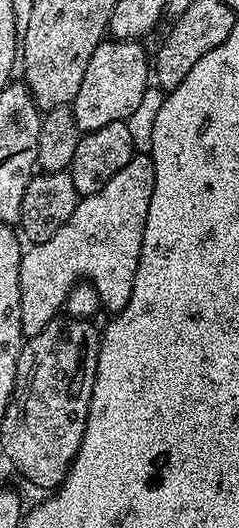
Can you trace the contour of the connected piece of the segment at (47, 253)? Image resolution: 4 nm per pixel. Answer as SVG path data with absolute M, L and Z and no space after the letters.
M136 153L134 158L129 160L129 164L125 164L125 168L121 168L121 172L117 172L117 176L113 176L113 180L109 180L109 184L105 184L105 188L101 188L97 192L80 197L77 208L73 208L73 216L69 216L69 220L65 220L65 224L61 224L61 229L49 240L37 242L28 245L23 250L23 259L21 260L21 328L23 329L24 339L37 336L45 328L45 324L49 324L49 320L53 320L64 309L69 292L75 287L76 282L80 280L90 280L97 288L99 293L99 301L104 311L118 312L125 308L125 304L129 304L129 296L133 296L133 280L137 276L137 264L141 260L141 240L145 232L145 220L149 212L149 200L153 196L153 184L155 183L155 162L152 160L150 153Z

